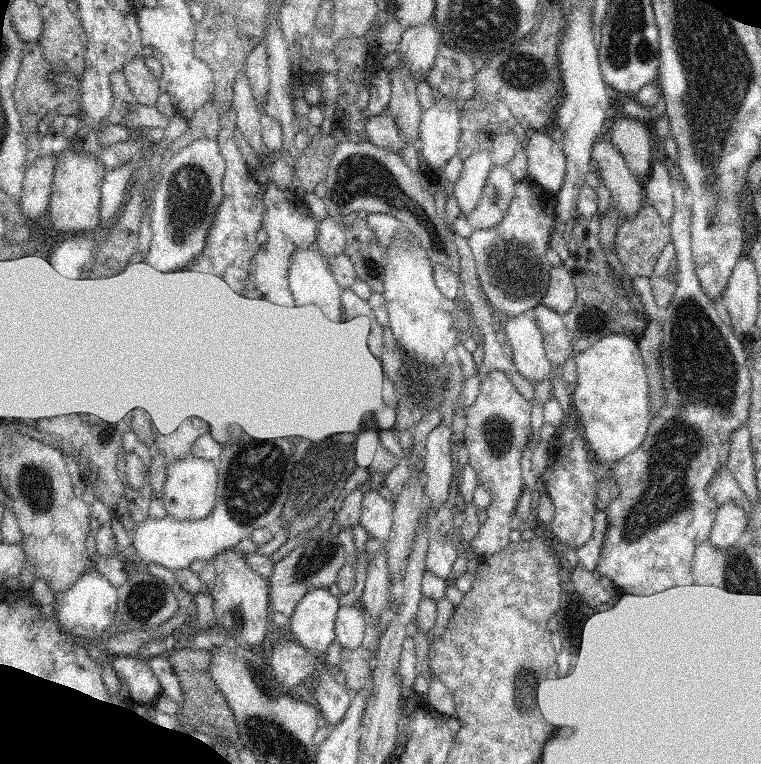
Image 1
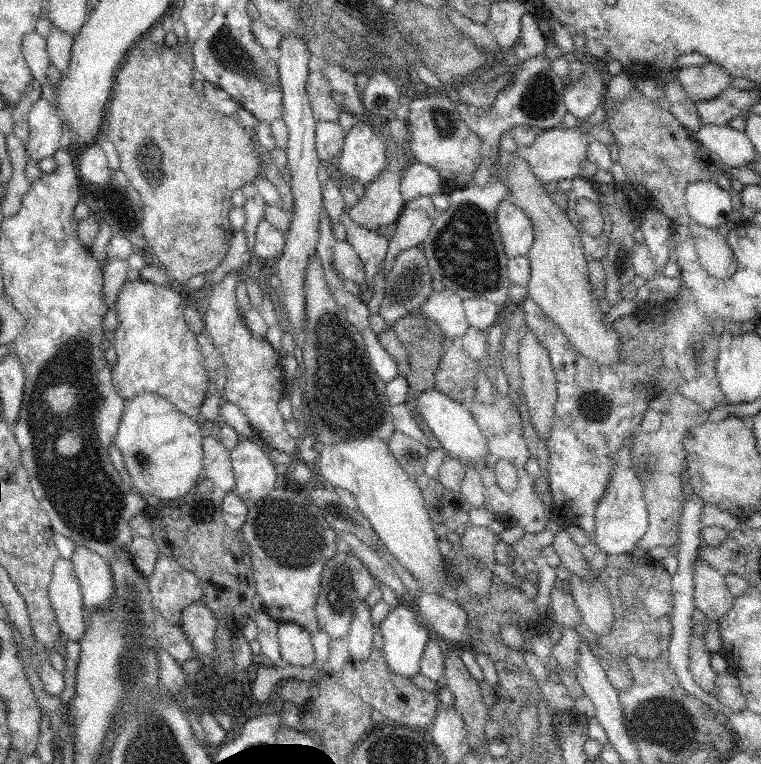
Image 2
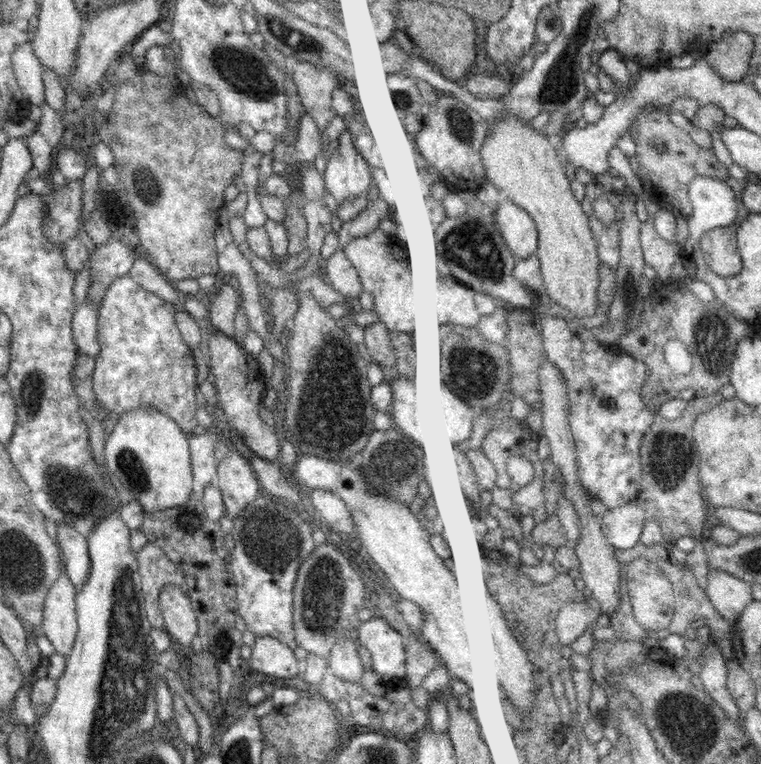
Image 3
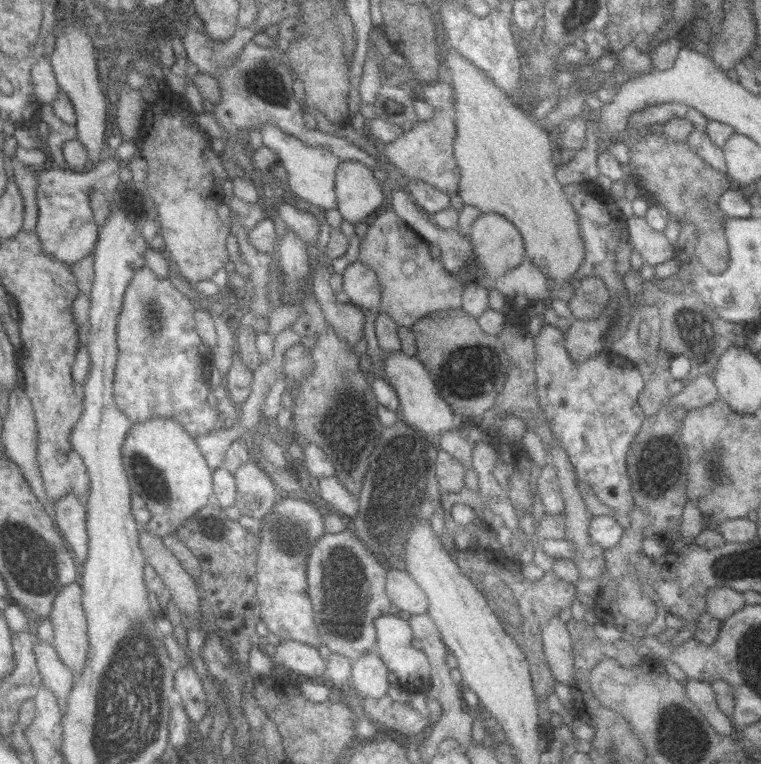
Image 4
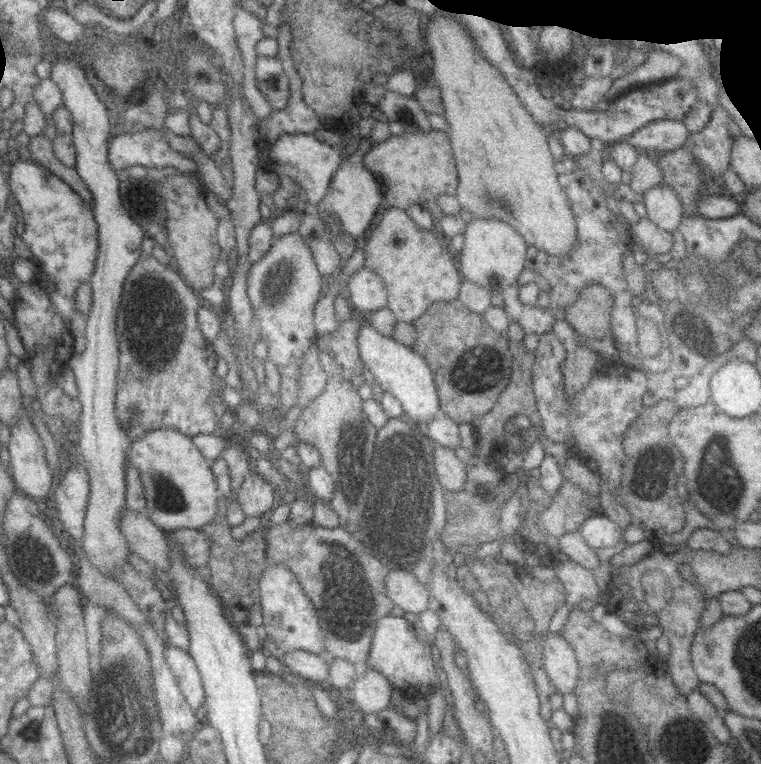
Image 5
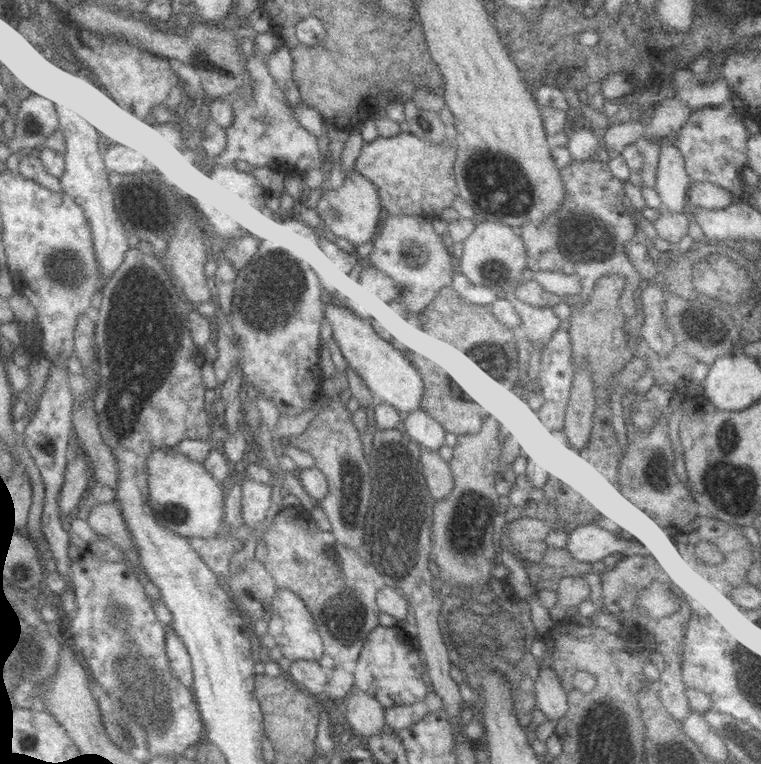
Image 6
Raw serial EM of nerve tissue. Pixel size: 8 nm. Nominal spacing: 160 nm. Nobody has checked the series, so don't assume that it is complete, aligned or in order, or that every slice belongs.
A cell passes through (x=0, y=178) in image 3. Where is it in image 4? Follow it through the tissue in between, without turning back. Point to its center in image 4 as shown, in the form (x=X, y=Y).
(x=6, y=215)

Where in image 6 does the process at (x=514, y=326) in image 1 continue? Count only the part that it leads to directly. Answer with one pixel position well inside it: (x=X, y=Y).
(x=256, y=497)

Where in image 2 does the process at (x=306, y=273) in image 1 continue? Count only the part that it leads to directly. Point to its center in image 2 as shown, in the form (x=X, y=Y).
(x=452, y=424)

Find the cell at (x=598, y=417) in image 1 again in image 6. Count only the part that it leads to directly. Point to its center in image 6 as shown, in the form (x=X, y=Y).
(x=186, y=501)

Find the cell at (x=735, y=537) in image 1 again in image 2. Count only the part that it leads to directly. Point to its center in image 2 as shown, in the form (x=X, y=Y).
(x=10, y=377)

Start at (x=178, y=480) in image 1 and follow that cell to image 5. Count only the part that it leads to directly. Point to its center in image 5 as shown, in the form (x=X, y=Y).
(x=493, y=255)

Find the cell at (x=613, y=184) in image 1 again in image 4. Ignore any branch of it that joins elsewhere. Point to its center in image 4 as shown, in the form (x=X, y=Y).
(x=181, y=586)

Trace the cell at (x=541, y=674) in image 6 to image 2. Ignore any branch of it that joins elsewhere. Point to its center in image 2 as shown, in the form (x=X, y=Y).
(x=565, y=614)

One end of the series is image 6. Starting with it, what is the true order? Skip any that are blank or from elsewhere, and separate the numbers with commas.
6, 5, 4, 3, 2, 1

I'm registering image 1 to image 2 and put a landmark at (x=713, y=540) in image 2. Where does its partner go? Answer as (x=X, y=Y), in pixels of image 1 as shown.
(x=116, y=126)

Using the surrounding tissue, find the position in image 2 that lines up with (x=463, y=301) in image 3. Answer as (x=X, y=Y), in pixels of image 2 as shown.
(x=453, y=303)

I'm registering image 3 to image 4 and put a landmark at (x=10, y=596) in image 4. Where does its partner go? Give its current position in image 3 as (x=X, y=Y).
(x=4, y=597)

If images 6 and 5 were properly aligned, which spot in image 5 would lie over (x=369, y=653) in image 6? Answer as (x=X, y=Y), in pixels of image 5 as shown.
(x=375, y=645)

